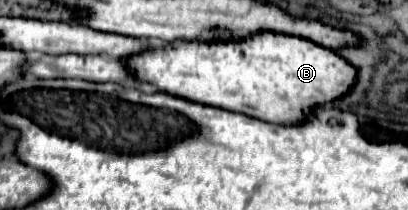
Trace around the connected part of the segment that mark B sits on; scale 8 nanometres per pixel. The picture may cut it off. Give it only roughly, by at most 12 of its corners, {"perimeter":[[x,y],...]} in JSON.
{"perimeter":[[307,39],[165,45],[127,63],[159,91],[299,123],[357,69]]}

